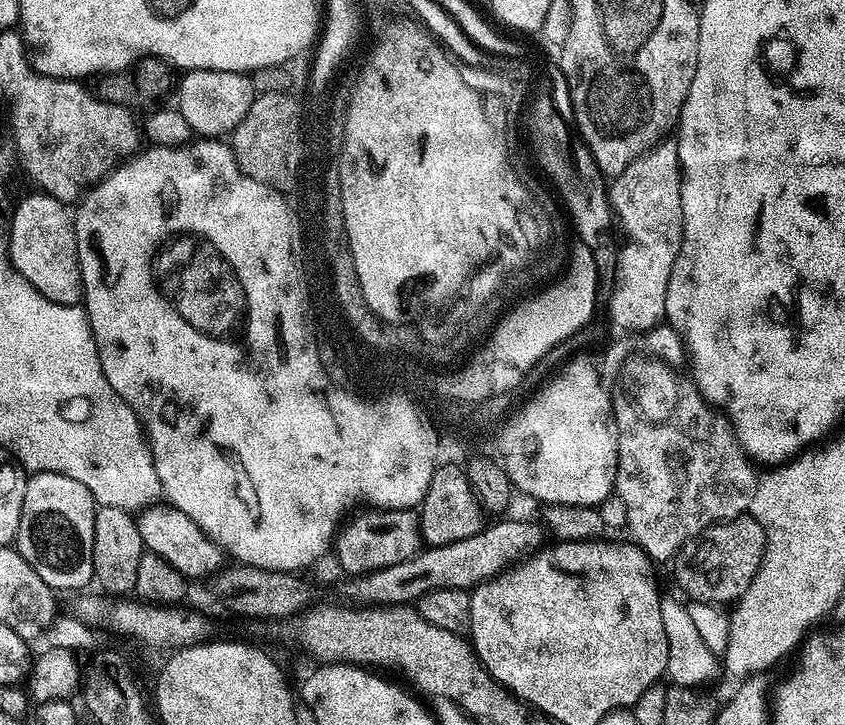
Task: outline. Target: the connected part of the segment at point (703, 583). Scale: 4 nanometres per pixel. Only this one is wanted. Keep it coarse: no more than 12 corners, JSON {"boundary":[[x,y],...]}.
{"boundary":[[750,514],[712,524],[674,557],[689,601],[731,605],[766,534]]}

